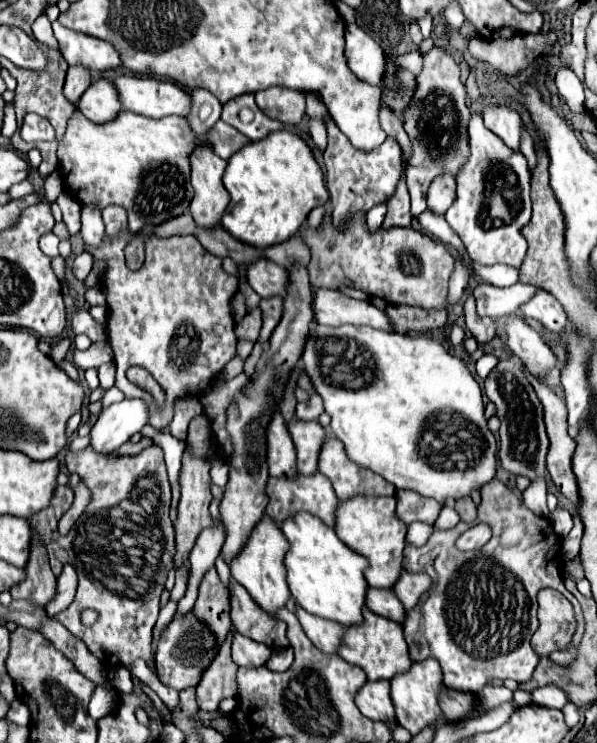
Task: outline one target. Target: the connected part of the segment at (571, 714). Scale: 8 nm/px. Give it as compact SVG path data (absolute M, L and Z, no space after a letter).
M566 703L564 709L562 709L562 713L564 714L566 723L568 723L568 727L574 727L574 725L578 723L578 719L580 719L580 715L578 715L578 705L574 705L574 703Z

